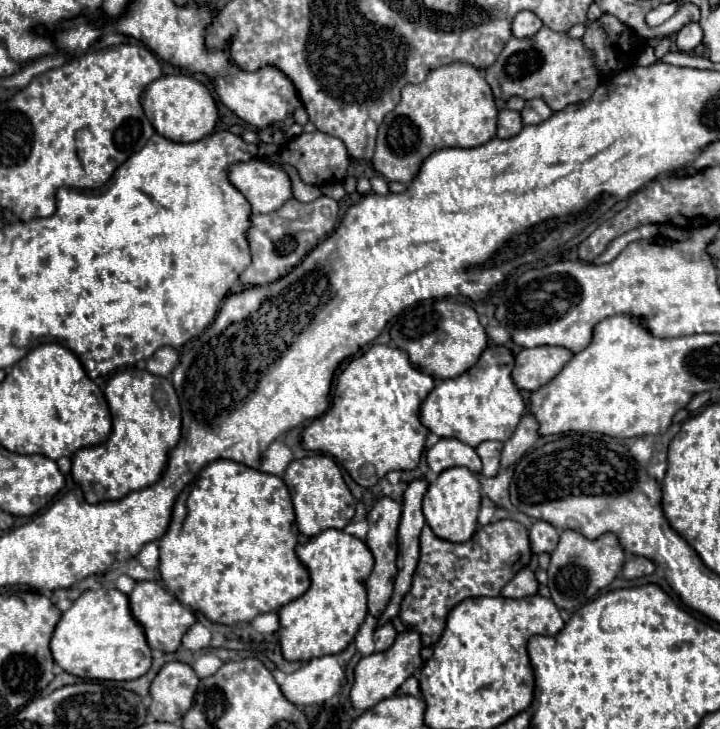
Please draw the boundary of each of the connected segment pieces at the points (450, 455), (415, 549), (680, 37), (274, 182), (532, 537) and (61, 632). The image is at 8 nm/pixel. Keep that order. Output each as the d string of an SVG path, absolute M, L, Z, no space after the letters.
M439 439L429 449L427 463L435 475L449 467L467 467L473 473L481 473L481 459L475 449L457 439Z
M415 479L407 485L403 495L403 515L401 515L397 534L397 579L395 579L395 593L393 601L389 603L387 611L379 619L379 625L391 621L399 613L399 603L403 595L411 587L411 575L417 567L419 559L419 533L425 525L425 517L421 511L423 495L427 491L427 479Z
M687 23L675 37L675 43L679 47L679 51L683 53L691 53L703 39L703 31L699 27L699 23Z
M259 159L233 165L229 179L247 197L253 213L277 211L285 201L289 201L289 197L293 197L291 177L285 169Z
M535 521L533 527L529 529L529 541L533 553L551 553L557 547L559 541L559 531L547 523L547 521Z
M99 587L81 593L71 609L61 615L51 637L51 653L63 671L81 679L131 681L145 675L151 667L151 649L143 629L129 611L127 595L115 587Z

